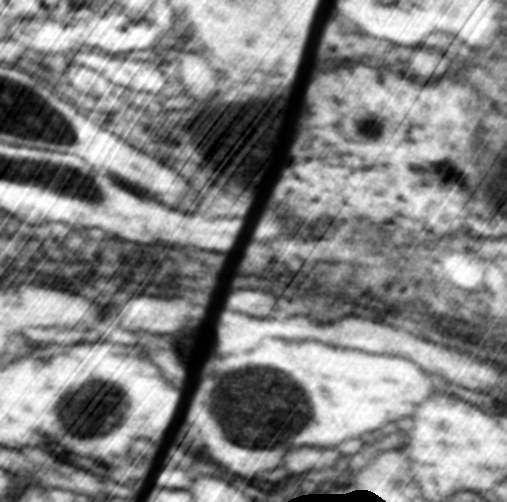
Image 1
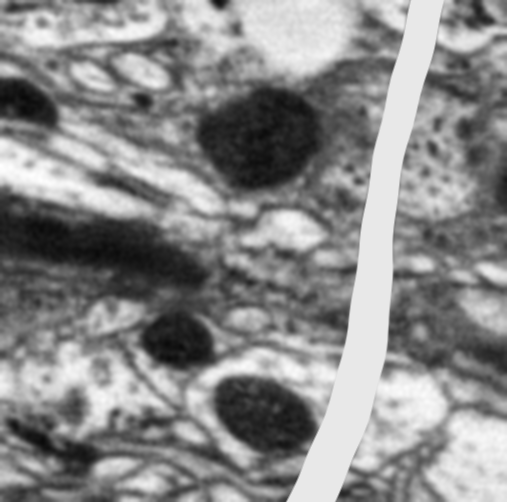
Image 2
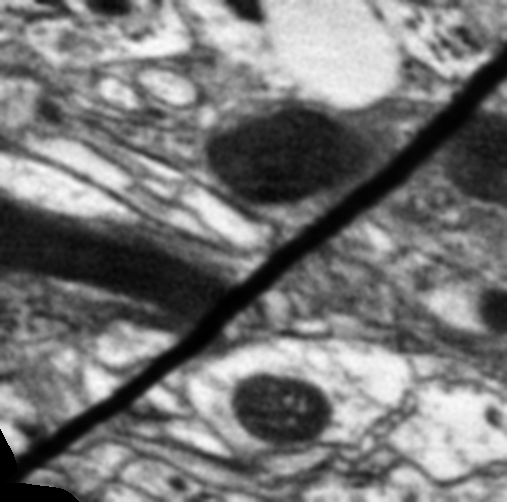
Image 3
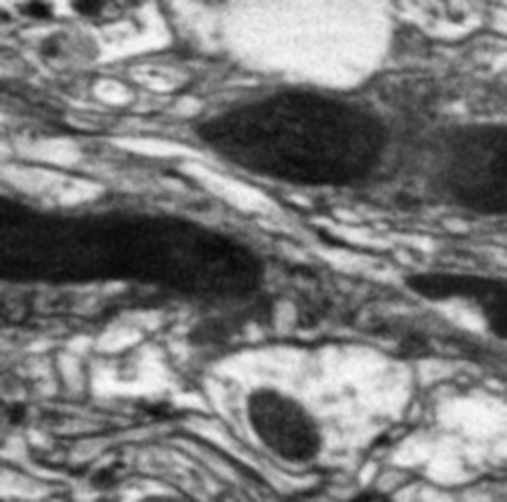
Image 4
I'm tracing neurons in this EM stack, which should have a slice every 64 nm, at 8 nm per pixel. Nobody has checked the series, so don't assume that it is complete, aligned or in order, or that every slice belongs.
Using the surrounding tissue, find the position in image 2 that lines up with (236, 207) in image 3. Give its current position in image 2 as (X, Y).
(234, 194)

